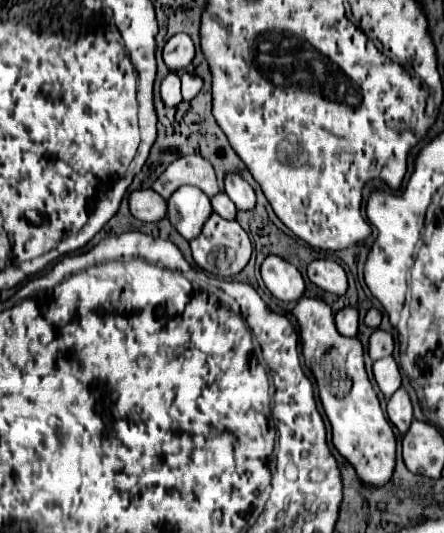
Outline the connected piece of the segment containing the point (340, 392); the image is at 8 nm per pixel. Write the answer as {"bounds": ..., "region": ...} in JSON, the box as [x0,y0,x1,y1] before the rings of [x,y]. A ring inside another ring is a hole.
{"bounds":[293,299,395,489],"region":[[[299,299],[293,315],[297,319],[305,365],[315,375],[319,397],[331,423],[335,449],[353,465],[365,487],[377,489],[387,485],[395,469],[395,433],[365,373],[361,341],[357,337],[339,335],[331,307],[321,299]]]}

